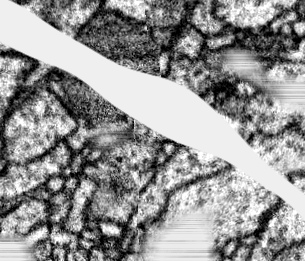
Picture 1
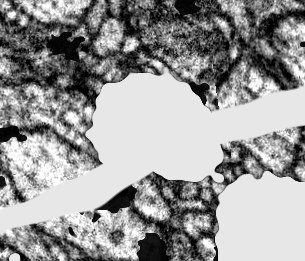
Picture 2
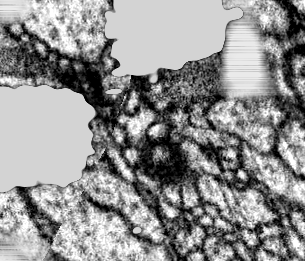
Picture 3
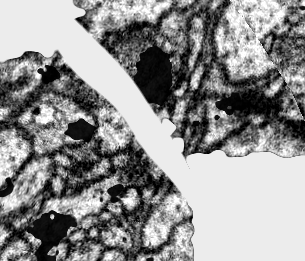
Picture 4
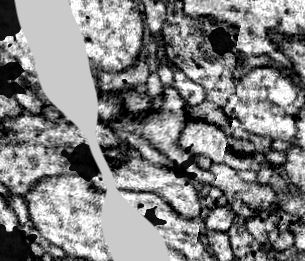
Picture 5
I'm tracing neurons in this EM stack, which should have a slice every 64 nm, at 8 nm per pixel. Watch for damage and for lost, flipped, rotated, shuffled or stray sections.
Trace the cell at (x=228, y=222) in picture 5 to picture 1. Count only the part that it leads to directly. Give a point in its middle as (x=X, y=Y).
(x=102, y=259)

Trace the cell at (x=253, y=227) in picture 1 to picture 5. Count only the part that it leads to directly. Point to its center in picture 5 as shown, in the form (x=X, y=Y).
(x=89, y=229)

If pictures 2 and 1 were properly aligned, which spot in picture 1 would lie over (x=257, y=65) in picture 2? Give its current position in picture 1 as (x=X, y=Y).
(x=34, y=96)

